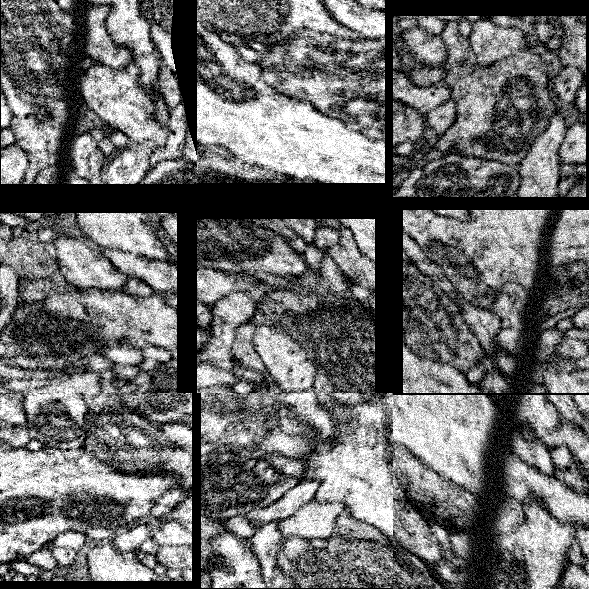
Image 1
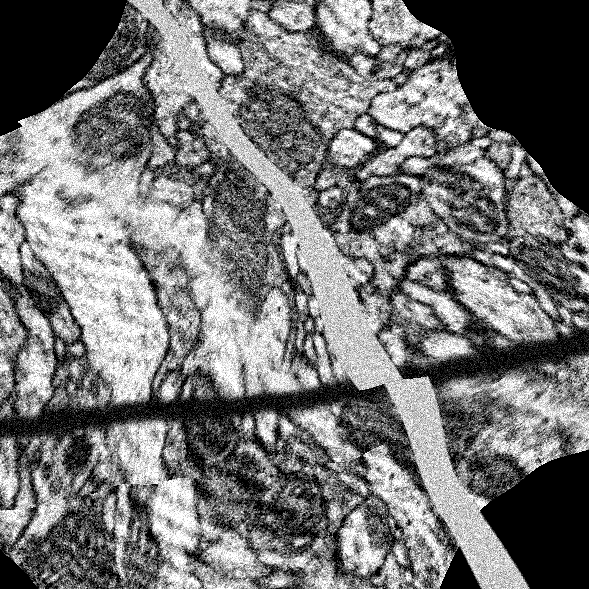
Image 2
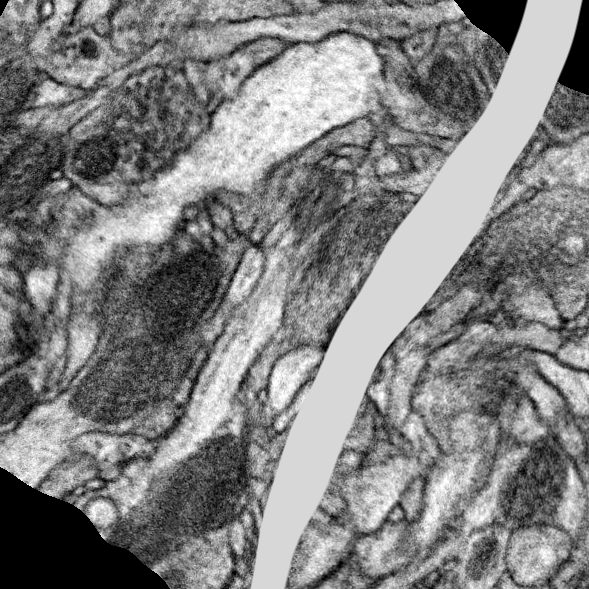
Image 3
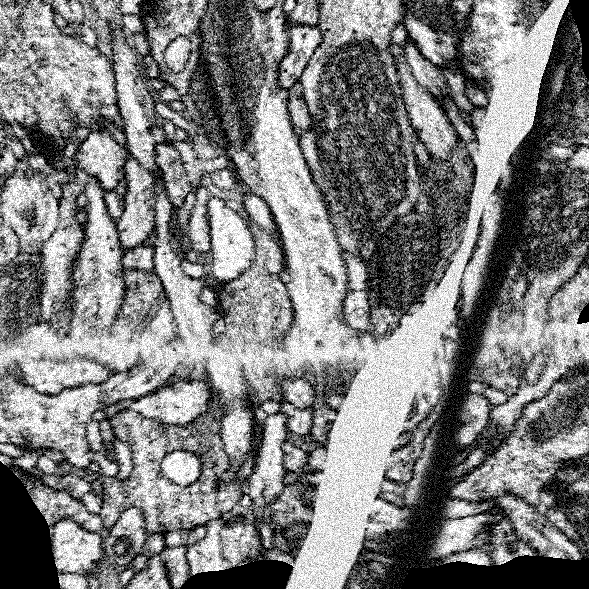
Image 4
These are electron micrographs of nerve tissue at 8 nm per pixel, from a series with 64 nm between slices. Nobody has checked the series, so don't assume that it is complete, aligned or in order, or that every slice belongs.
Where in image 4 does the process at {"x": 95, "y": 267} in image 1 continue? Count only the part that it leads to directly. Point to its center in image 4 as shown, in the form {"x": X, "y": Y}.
{"x": 102, "y": 156}

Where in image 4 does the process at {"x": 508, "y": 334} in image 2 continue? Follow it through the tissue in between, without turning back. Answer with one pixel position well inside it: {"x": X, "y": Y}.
{"x": 98, "y": 295}

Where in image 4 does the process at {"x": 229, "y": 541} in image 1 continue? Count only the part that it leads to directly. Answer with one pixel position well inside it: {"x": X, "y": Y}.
{"x": 303, "y": 42}

